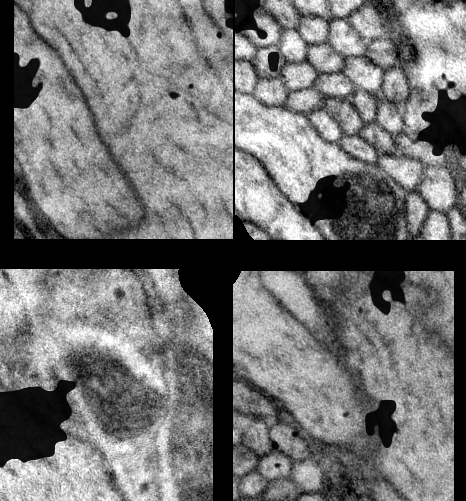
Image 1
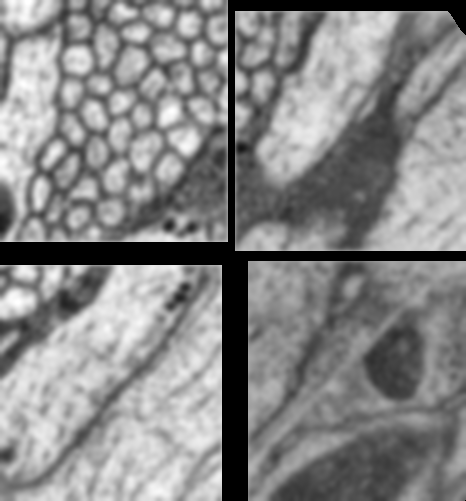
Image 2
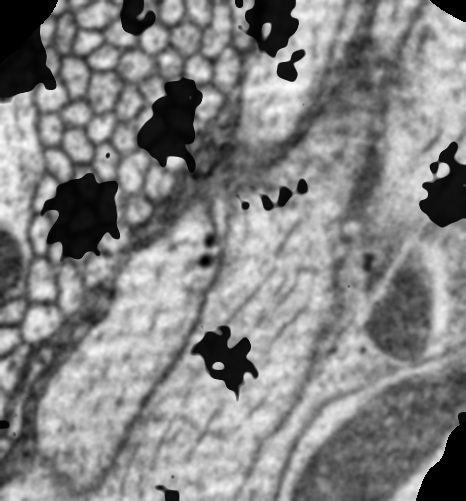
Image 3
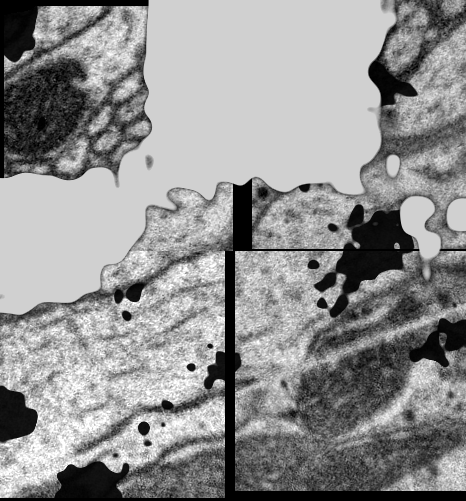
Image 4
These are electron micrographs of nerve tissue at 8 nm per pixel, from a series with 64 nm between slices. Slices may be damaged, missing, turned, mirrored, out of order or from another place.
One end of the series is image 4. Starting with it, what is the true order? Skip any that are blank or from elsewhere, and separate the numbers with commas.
4, 1, 3, 2

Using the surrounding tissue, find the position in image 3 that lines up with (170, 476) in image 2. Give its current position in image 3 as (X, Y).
(223, 468)

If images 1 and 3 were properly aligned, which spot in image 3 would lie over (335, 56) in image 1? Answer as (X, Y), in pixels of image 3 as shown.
(111, 165)

